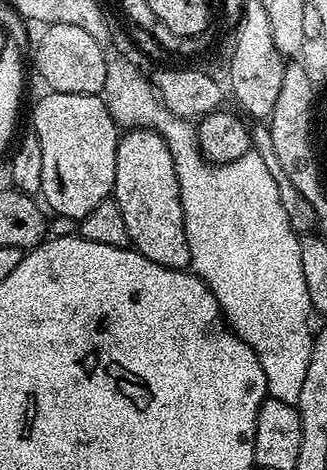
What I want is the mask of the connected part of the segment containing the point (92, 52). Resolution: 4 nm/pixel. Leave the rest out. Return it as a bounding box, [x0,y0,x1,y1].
[36,24,109,96]

